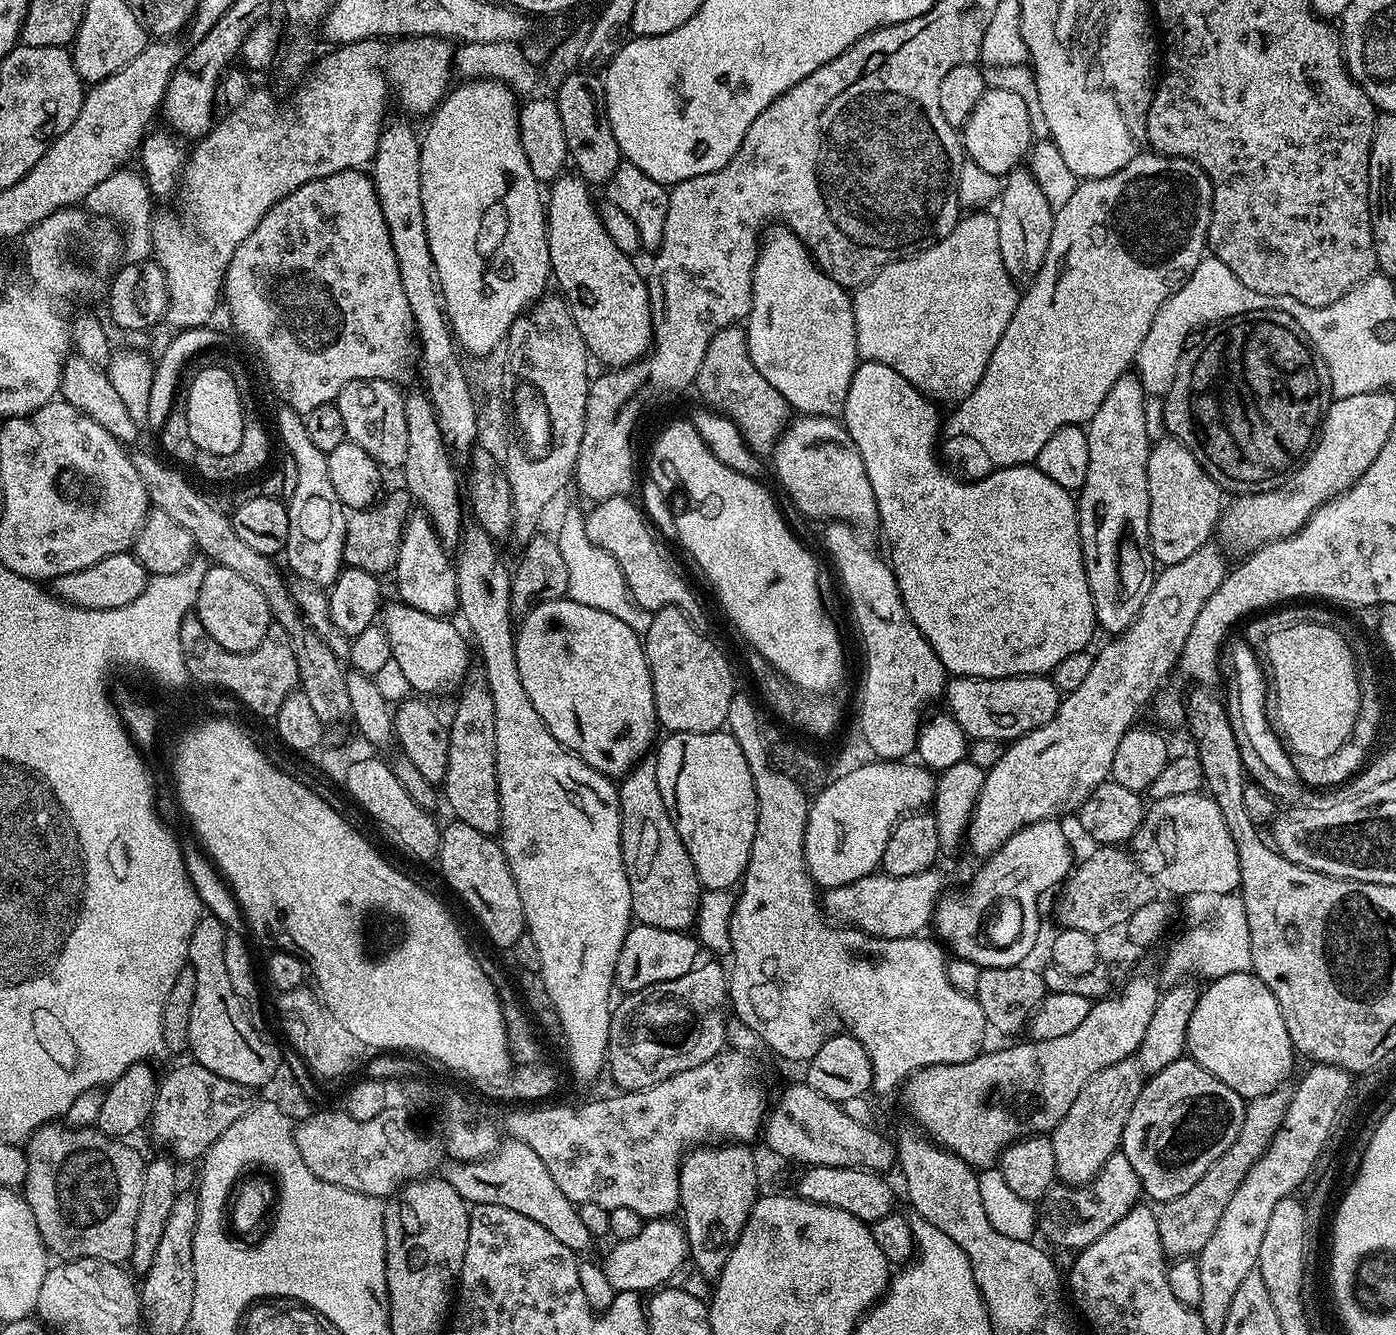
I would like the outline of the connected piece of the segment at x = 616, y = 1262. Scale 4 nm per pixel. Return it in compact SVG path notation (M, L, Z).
M661 1218L647 1221L641 1232L629 1240L613 1243L608 1257L602 1260L606 1278L616 1292L638 1292L641 1294L659 1290L669 1283L668 1280L689 1259L688 1235L684 1232L683 1223L672 1218Z

